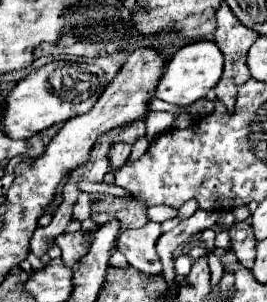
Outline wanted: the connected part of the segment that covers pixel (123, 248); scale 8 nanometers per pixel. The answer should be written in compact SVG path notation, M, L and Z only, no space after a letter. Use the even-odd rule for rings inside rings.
M148 221L140 229L124 229L116 241L116 249L138 271L148 273L148 275L158 275L162 273L162 265L158 261L154 245L160 235L162 235L160 223Z

